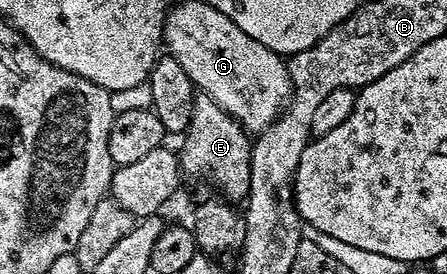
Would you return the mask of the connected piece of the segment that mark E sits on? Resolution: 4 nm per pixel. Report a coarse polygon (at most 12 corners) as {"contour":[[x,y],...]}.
{"contour":[[210,97],[193,103],[182,174],[209,173],[220,196],[244,202],[251,137]]}

